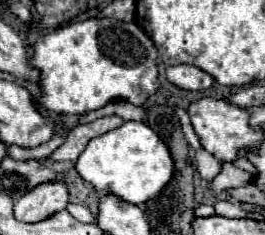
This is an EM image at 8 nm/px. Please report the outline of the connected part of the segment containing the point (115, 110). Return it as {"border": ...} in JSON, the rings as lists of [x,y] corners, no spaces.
{"border":[[[109,102],[107,106],[89,112],[89,114],[83,118],[83,124],[93,122],[93,120],[103,118],[103,116],[111,116],[111,114],[117,114],[117,116],[121,116],[123,120],[143,120],[143,108],[133,106],[133,104],[129,104],[129,102]]]}

